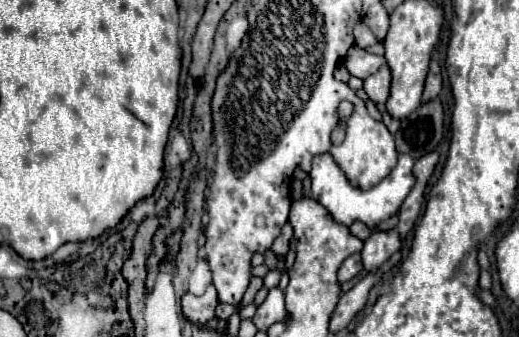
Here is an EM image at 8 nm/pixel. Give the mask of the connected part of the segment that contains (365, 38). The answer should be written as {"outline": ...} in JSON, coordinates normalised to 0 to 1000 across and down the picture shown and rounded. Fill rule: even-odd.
{"outline":[[[692,59],[692,71],[684,71],[684,83],[680,83],[680,107],[684,119],[684,134],[694,142],[697,142],[697,134],[726,128],[726,119],[723,119],[723,101],[719,101],[719,95],[711,89],[711,77],[707,77],[707,71],[699,65],[699,59]]]}

